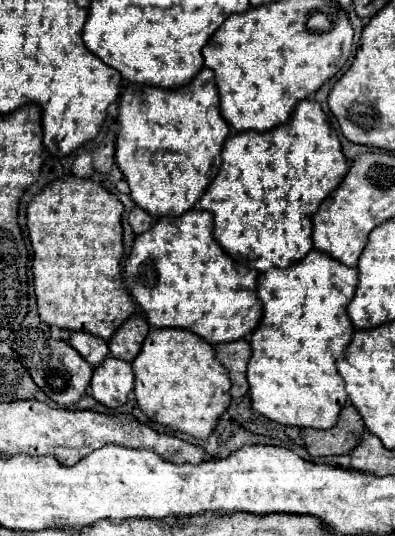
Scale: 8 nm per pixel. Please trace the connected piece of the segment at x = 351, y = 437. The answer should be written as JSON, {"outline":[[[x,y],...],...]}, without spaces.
{"outline":[[[346,404],[334,428],[330,430],[302,428],[302,438],[312,456],[334,456],[334,454],[340,456],[352,452],[358,446],[364,430],[366,428],[362,416],[356,412],[352,404]]]}

